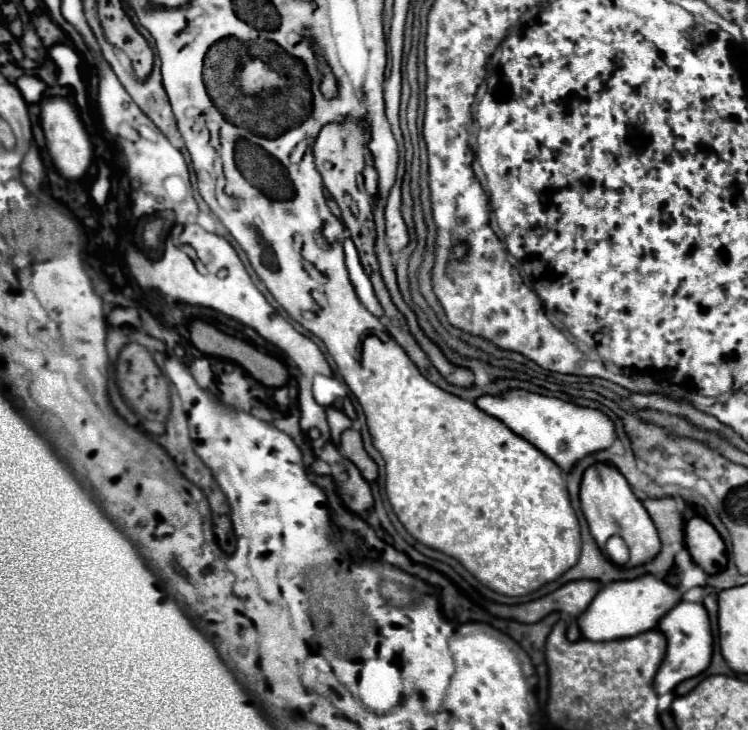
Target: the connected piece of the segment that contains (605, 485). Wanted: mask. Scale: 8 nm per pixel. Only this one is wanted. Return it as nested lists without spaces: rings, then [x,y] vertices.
[[[595,464],[595,466],[587,468],[583,482],[581,482],[579,496],[581,496],[581,510],[589,522],[591,536],[595,538],[595,542],[601,550],[605,548],[605,542],[617,534],[629,546],[629,552],[631,552],[629,564],[631,566],[647,564],[659,554],[661,540],[659,540],[657,528],[653,526],[653,520],[649,518],[641,500],[633,494],[629,482],[625,482],[625,478],[621,478],[621,474],[617,474],[617,470],[613,470],[613,466]]]

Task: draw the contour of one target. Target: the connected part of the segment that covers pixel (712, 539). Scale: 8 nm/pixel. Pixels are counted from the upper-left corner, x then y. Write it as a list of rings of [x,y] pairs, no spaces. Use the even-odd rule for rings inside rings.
[[[701,516],[685,522],[685,544],[697,566],[707,574],[719,574],[727,566],[725,544],[717,530]]]

